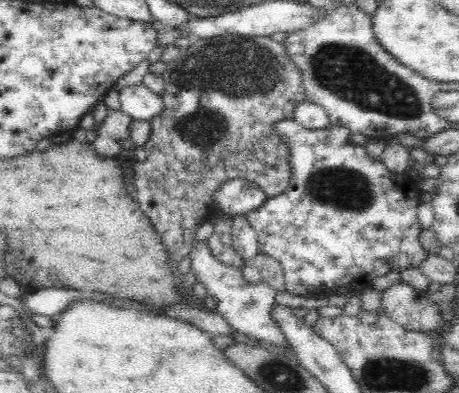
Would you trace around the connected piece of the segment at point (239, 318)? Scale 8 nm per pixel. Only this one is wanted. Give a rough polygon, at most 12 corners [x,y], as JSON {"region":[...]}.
{"region":[[204,242],[189,258],[233,331],[289,348],[271,317],[276,290],[245,281]]}

